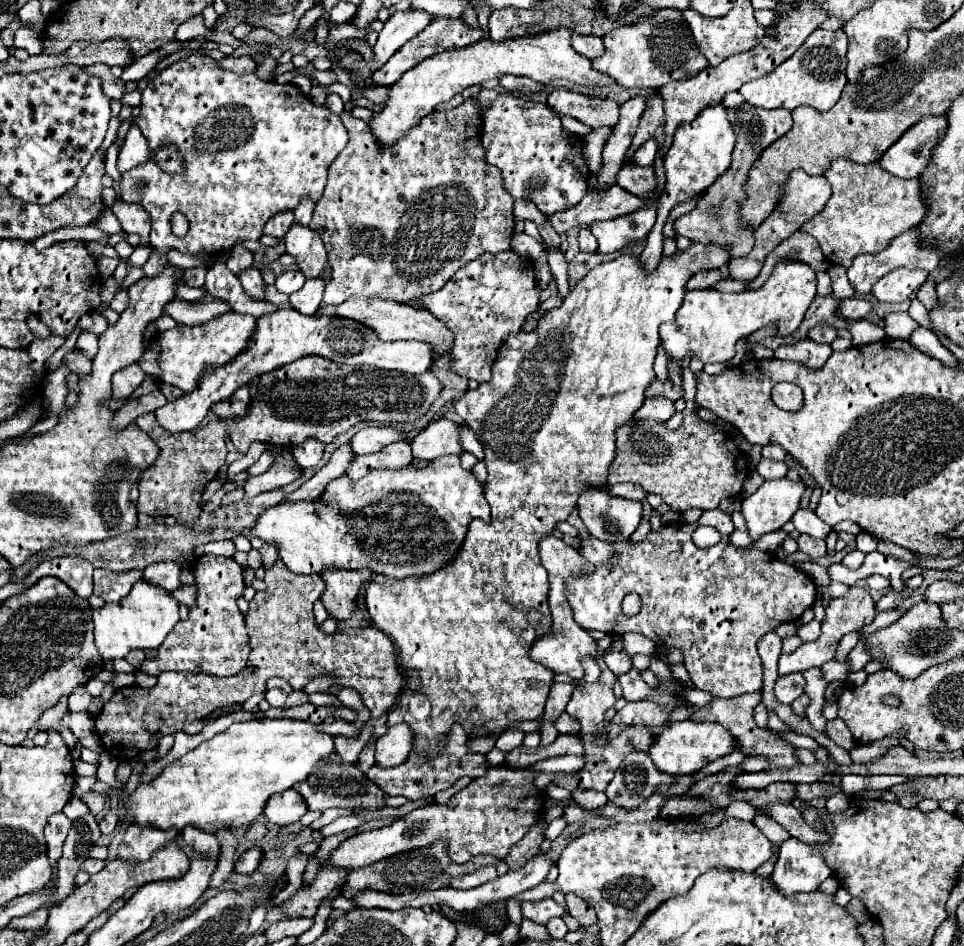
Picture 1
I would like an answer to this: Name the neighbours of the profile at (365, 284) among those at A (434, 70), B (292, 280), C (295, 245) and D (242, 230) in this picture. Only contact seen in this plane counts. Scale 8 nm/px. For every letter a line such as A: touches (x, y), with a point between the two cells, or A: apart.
A: touches (400, 138)
B: apart
C: touches (325, 250)
D: touches (335, 157)

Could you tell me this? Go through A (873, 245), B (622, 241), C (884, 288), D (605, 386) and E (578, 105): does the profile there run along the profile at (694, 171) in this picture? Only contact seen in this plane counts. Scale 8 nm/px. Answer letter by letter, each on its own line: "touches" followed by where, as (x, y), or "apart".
A: apart
B: touches (655, 219)
C: apart
D: touches (644, 268)
E: apart

